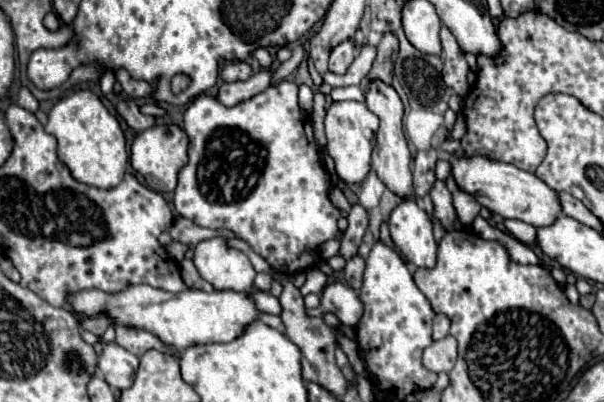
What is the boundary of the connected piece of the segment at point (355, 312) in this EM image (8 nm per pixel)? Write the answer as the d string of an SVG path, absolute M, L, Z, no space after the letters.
M336 281L324 289L322 305L316 309L316 315L322 315L326 311L334 313L344 325L354 327L360 321L364 309L362 309L362 301L358 297L358 291Z

